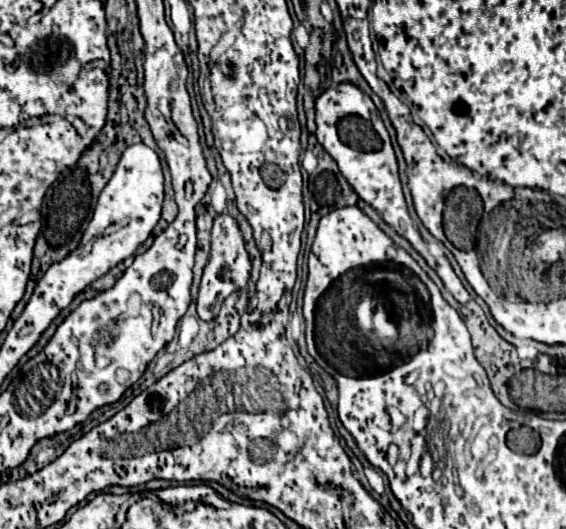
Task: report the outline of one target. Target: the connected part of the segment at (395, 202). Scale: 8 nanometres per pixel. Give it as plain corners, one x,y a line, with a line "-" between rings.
339,83
337,87
327,87
315,99
315,123
317,123
315,135
317,135
317,141
337,161
339,171
343,171
345,179
351,183
351,187
357,191
357,195
363,201
367,201
371,207
375,207
379,211
379,215
383,217
383,221
389,223
397,233
401,233
423,255
423,259
441,277
445,289
461,305
465,305
472,297
467,293
467,289
459,277
455,275
451,263
449,261
439,263
427,251
427,243
421,239
419,231
415,229
415,225
409,217
407,203
405,203
403,189
401,189
401,181
399,181
399,173
397,173
397,159
393,153
389,133
387,133
381,117
377,117
377,113
369,113
363,97
365,95
353,83

